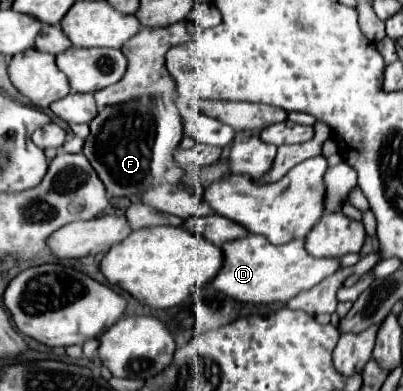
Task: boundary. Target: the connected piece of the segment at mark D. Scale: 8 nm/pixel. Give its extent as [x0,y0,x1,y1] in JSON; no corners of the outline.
[211,234,341,302]

